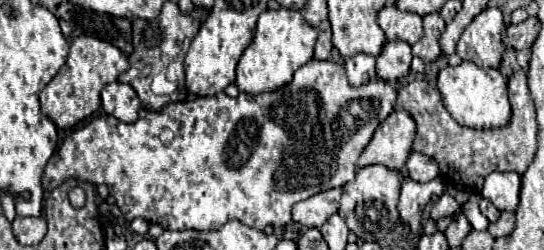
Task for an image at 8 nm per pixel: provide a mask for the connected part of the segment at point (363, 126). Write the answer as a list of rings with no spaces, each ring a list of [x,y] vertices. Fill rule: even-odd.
[[[308,61],[304,67],[300,67],[292,81],[276,91],[266,91],[266,93],[258,93],[258,95],[248,95],[248,93],[240,93],[238,97],[228,97],[224,93],[216,95],[216,97],[196,97],[196,99],[186,99],[186,101],[178,101],[178,103],[168,103],[164,105],[160,111],[148,111],[142,109],[140,117],[136,123],[118,123],[118,119],[114,119],[112,115],[100,115],[94,117],[92,121],[88,121],[86,125],[82,125],[80,129],[76,129],[72,135],[68,135],[64,139],[64,143],[60,145],[60,149],[50,157],[50,161],[46,163],[44,169],[44,177],[42,177],[42,185],[44,189],[54,189],[58,185],[62,185],[68,179],[78,179],[78,181],[88,181],[92,185],[106,185],[110,189],[110,195],[116,199],[116,205],[120,207],[122,215],[126,221],[132,221],[136,217],[146,219],[148,223],[158,223],[162,229],[196,229],[196,231],[206,231],[206,229],[218,229],[222,227],[226,221],[230,219],[238,219],[240,223],[248,225],[248,227],[256,227],[256,229],[264,229],[266,225],[274,225],[274,227],[284,227],[290,221],[290,211],[292,207],[302,201],[308,199],[316,193],[334,189],[334,187],[342,187],[344,183],[354,179],[354,171],[356,171],[356,161],[360,157],[360,153],[364,151],[364,147],[370,143],[376,127],[392,113],[394,103],[396,103],[396,87],[388,81],[382,79],[374,79],[370,83],[364,83],[360,87],[354,87],[348,83],[346,71],[342,65],[334,63],[334,61]],[[162,127],[168,127],[170,131],[174,131],[174,141],[170,141],[168,145],[160,141],[160,131]]]

